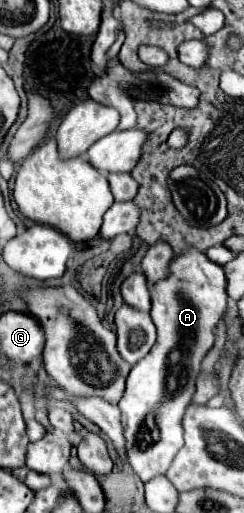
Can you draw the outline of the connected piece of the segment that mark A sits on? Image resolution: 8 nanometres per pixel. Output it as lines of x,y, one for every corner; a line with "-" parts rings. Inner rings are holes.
190,248
186,254
176,256
172,262
172,274
166,280
160,280
152,286
152,310
150,316
156,324
158,338
154,348
144,356
128,374
126,390
122,400
118,402
122,410
122,426
124,426
124,438
126,438
126,456
132,466
132,470
140,476
142,482
148,482
150,478
164,474
170,466
170,460
176,456
176,452
182,448
182,416
186,406
192,400
194,394
194,382
200,372
202,358
214,344
214,330
220,322
220,318
226,312
226,274
224,268
214,264
206,258
206,254
198,252
196,248

